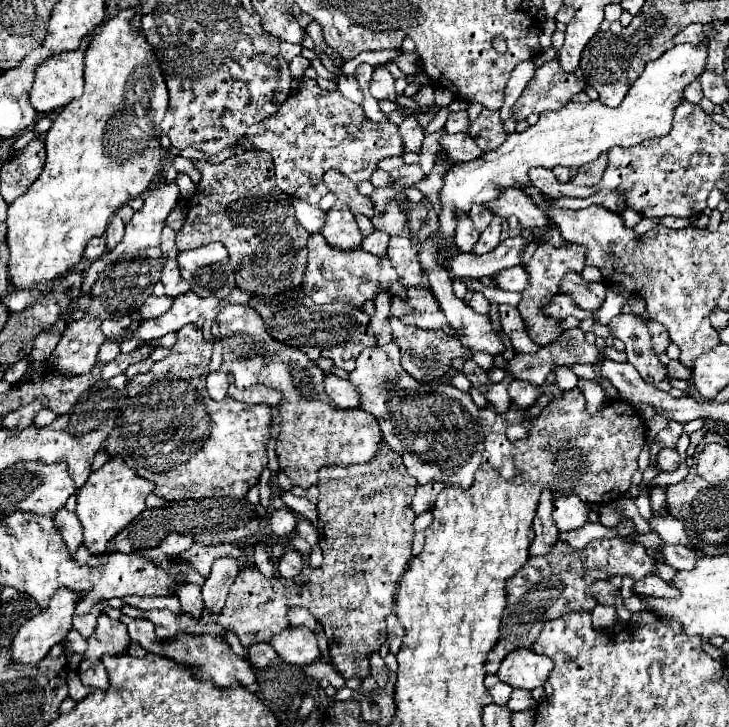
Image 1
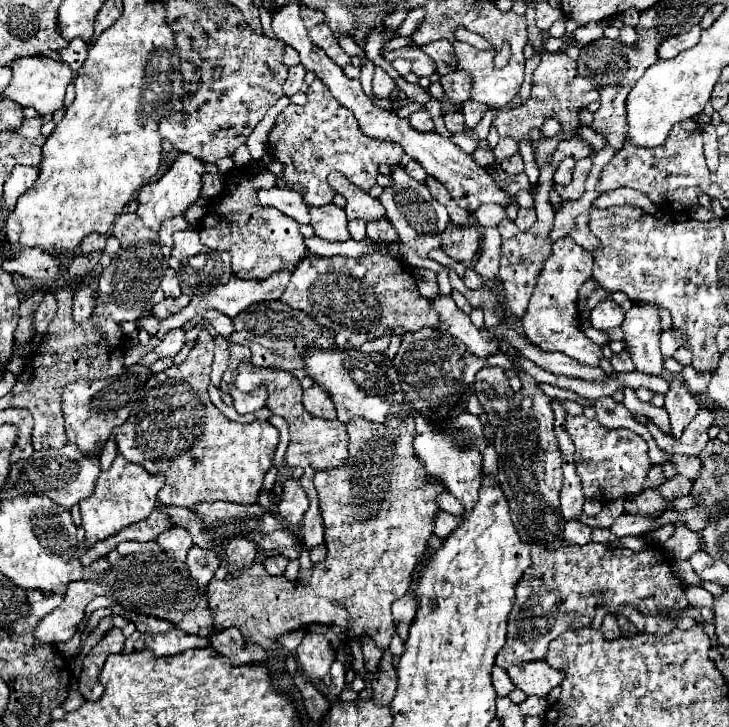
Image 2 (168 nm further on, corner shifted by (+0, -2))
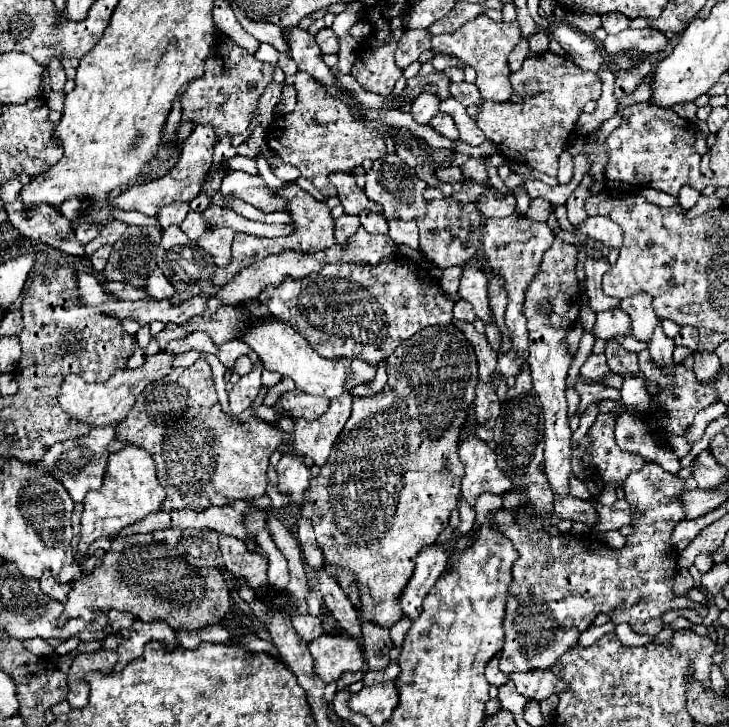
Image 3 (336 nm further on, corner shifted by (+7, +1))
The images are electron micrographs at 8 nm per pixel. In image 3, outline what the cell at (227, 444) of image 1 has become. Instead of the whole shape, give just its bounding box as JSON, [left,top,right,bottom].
[115,357,283,511]

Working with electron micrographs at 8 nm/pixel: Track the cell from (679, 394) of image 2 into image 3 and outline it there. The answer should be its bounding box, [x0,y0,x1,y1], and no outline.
[649,325,675,379]

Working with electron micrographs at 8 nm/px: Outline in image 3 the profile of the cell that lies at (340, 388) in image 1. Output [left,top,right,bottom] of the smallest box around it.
[281,389,329,419]

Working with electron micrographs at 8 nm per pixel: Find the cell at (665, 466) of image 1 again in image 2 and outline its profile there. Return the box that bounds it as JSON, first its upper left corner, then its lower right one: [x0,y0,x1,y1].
[674,456,702,480]

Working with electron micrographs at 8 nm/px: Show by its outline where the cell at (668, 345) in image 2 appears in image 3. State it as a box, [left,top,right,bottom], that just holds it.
[673,327,697,351]

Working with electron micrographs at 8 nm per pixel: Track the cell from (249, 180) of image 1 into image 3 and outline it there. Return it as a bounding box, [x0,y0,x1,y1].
[197,227,235,267]

